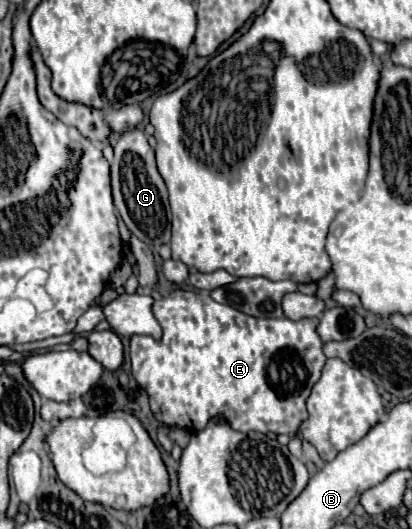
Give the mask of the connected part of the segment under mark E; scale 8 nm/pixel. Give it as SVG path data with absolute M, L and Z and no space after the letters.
M174 290L170 296L166 296L162 300L156 300L152 310L154 310L156 320L160 322L160 326L164 330L164 336L162 336L160 342L156 342L150 336L132 336L130 358L132 358L132 376L148 392L150 408L152 408L158 422L162 422L166 426L180 426L188 432L198 432L208 424L208 420L212 416L222 416L238 432L252 432L254 430L254 432L276 432L276 434L290 434L290 436L294 436L298 432L302 420L306 420L306 416L308 416L304 402L310 396L312 386L318 382L322 366L326 362L326 356L322 354L322 340L316 334L316 326L318 326L316 318L302 318L302 320L296 320L296 322L290 320L290 318L252 318L248 314L242 314L242 312L234 310L232 306L214 302L206 290L200 290L200 292L196 292L196 290Z

